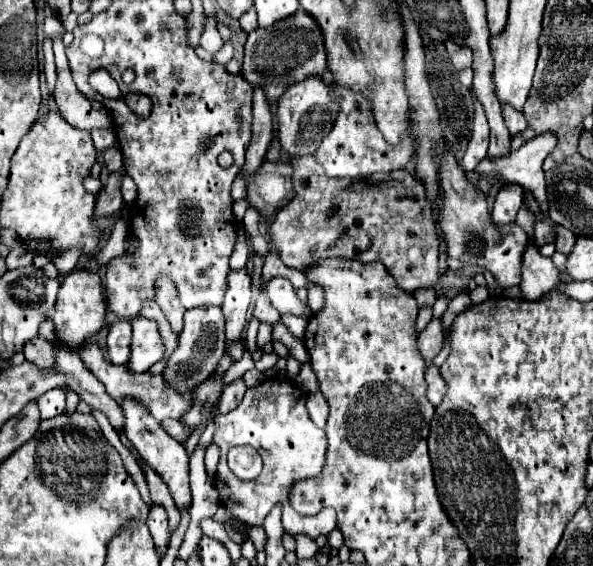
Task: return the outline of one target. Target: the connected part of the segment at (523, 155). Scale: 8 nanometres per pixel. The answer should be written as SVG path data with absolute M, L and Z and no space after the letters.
M540 134L536 138L532 138L530 142L526 142L524 146L520 146L518 150L514 150L512 154L506 154L504 158L484 158L478 166L476 166L476 174L480 176L492 176L492 178L500 178L506 182L518 182L522 184L526 190L532 192L532 196L536 198L536 202L540 202L540 212L544 218L548 218L548 196L546 196L546 176L542 170L542 162L548 156L548 152L556 146L556 136L554 134Z

